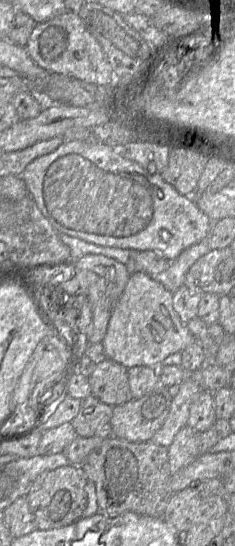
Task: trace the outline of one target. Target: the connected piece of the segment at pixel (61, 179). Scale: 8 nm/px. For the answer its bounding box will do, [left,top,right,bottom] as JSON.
[21,141,213,261]

